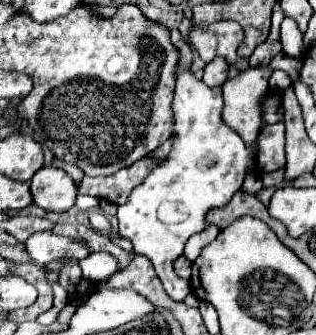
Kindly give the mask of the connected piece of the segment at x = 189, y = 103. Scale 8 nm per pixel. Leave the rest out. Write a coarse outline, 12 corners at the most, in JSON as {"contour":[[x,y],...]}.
{"contour":[[181,52],[169,156],[119,206],[117,236],[183,302],[173,262],[255,166],[221,88]]}

